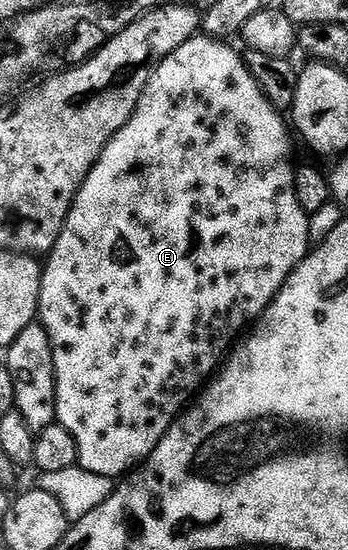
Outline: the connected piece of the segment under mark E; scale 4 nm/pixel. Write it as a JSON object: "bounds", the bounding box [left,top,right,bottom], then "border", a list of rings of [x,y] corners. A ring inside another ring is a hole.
{"bounds":[38,33,310,477],"border":[[[200,33],[197,34],[196,38],[186,41],[178,49],[174,49],[174,53],[170,53],[170,57],[166,57],[160,64],[152,68],[152,73],[148,76],[148,83],[144,86],[143,93],[140,94],[140,100],[134,109],[134,113],[126,121],[126,125],[122,125],[122,129],[118,129],[118,133],[114,138],[104,146],[104,152],[100,154],[99,161],[92,166],[86,181],[78,189],[76,199],[73,201],[70,213],[64,222],[62,233],[58,237],[54,249],[48,252],[46,256],[48,264],[45,262],[42,267],[42,274],[38,280],[40,285],[38,322],[46,329],[46,333],[50,337],[52,352],[54,353],[56,422],[66,429],[70,429],[70,433],[78,445],[78,453],[80,454],[79,466],[90,473],[107,475],[109,477],[124,477],[143,464],[144,460],[152,454],[152,450],[162,441],[164,434],[176,422],[181,412],[193,402],[197,392],[213,378],[214,372],[221,366],[222,360],[227,356],[233,344],[237,342],[241,332],[253,321],[259,319],[260,314],[272,304],[272,298],[280,292],[282,285],[290,277],[290,273],[308,256],[310,250],[310,242],[308,243],[308,219],[310,219],[310,215],[309,212],[302,209],[302,205],[298,205],[298,197],[294,193],[294,163],[288,160],[288,154],[292,151],[292,143],[288,140],[289,124],[286,122],[285,116],[277,111],[276,106],[268,100],[266,93],[262,93],[258,81],[254,81],[250,69],[244,64],[243,54],[239,50],[236,52],[234,48],[227,47],[228,45],[227,42],[210,39],[207,35]]]}

